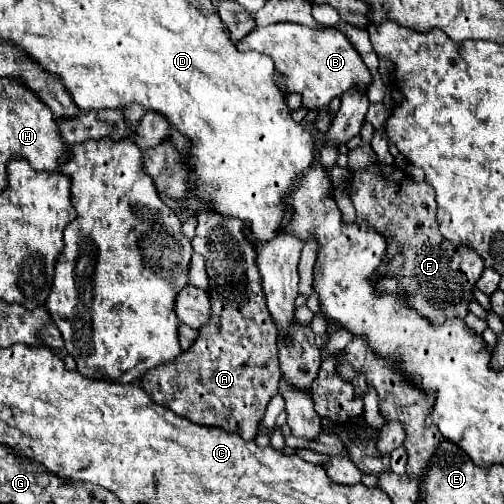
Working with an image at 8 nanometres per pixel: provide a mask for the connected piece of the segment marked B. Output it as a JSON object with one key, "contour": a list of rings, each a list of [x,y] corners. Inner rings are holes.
{"contour":[[[274,23],[274,25],[262,27],[262,29],[254,29],[244,41],[240,41],[238,49],[240,51],[252,49],[252,51],[258,51],[258,53],[272,57],[276,71],[280,73],[278,87],[284,93],[298,93],[302,97],[302,107],[306,107],[308,111],[324,109],[334,97],[340,97],[348,89],[358,89],[358,93],[366,93],[368,87],[372,85],[372,75],[370,75],[368,67],[364,65],[364,61],[360,59],[360,55],[356,53],[356,49],[352,47],[352,43],[340,31],[336,31],[332,27],[308,29],[308,27],[298,23]]]}

